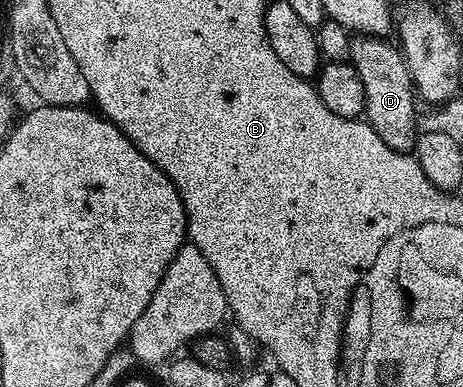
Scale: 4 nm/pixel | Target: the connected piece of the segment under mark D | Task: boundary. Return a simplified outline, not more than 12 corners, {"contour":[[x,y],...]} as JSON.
{"contour":[[352,37],[368,125],[412,153],[418,94],[404,54],[383,37]]}

